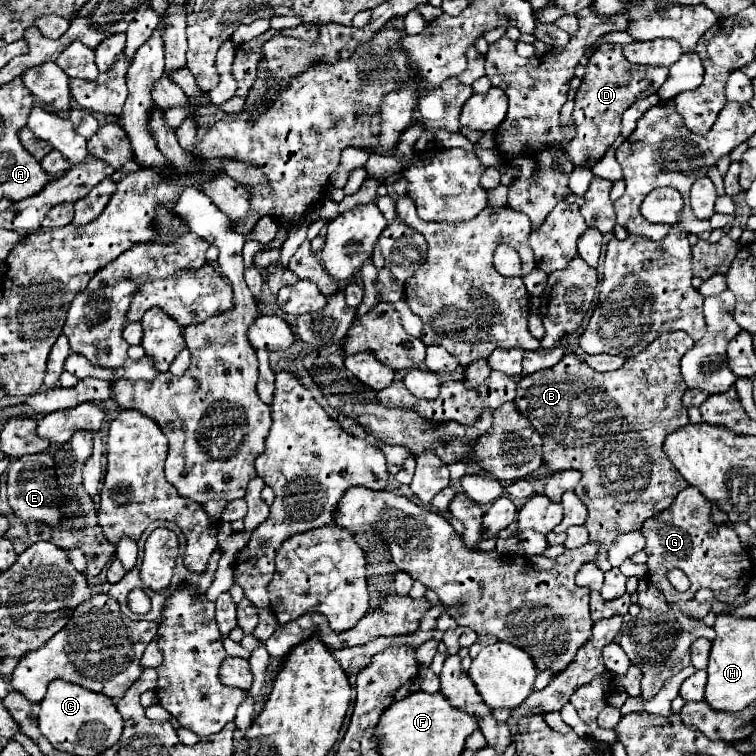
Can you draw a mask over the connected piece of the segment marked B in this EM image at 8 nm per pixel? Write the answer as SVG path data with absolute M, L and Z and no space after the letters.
M683 331L663 333L645 351L625 359L625 363L611 373L593 371L589 365L583 365L575 353L567 353L553 369L527 375L517 385L515 405L541 433L543 461L547 467L553 473L571 467L583 473L575 493L589 511L585 527L589 531L589 541L595 541L599 547L595 565L601 571L611 569L607 551L619 535L639 531L647 519L669 509L681 489L689 487L689 483L663 453L663 441L669 433L689 423L687 409L681 401L683 393L687 391L687 383L681 377L679 361L691 349L691 345L693 339Z

